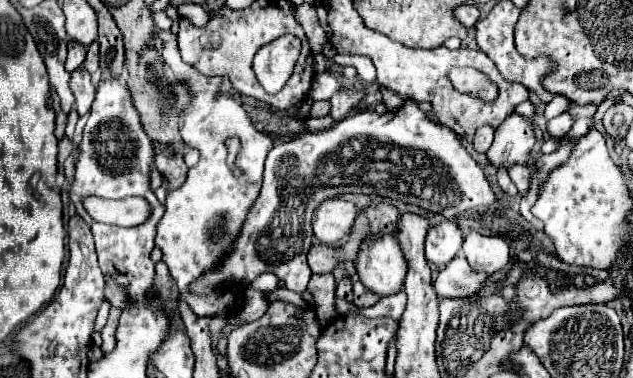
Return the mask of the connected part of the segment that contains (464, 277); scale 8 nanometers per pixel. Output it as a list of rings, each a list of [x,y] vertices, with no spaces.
[[[456,255],[440,273],[434,289],[440,297],[470,297],[480,291],[486,275],[478,275],[470,269],[464,255]]]

